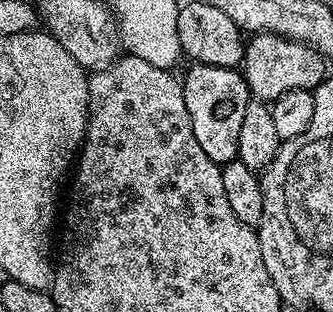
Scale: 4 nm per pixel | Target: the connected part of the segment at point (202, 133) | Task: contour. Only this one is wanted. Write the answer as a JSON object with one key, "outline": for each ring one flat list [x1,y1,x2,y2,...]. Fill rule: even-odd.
{"outline":[[202,62,190,67,183,74,183,100,187,100,195,140,199,140,199,148,203,148,213,162,235,162,239,152,239,127,251,101,244,73,237,68,219,68]]}

